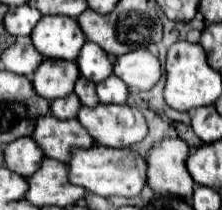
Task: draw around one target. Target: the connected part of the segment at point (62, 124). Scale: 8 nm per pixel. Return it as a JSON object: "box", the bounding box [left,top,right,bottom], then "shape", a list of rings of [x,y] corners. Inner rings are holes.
{"box":[33,115,95,163],"shape":[[[53,115],[39,117],[33,139],[39,143],[45,157],[51,157],[63,163],[71,159],[73,147],[89,149],[95,143],[93,137],[83,129],[83,125],[79,125],[77,119],[61,121]]]}

